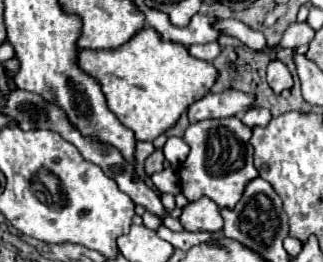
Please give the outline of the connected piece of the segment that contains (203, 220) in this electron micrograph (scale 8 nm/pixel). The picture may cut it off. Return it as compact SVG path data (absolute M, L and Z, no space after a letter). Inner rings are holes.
M197 199L185 205L179 221L187 231L219 231L223 227L219 207L211 203L211 199Z

